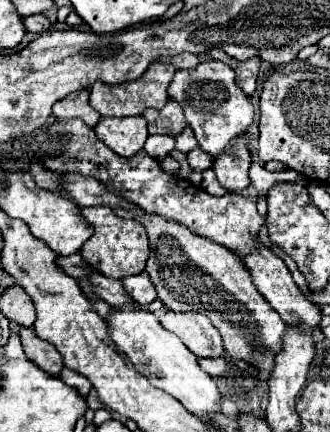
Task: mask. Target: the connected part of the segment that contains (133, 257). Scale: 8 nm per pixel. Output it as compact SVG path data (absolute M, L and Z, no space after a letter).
M82 207L84 219L94 227L94 235L82 245L80 255L102 275L112 279L124 279L144 271L148 259L148 235L144 227L134 219L122 219L114 215L110 207Z

